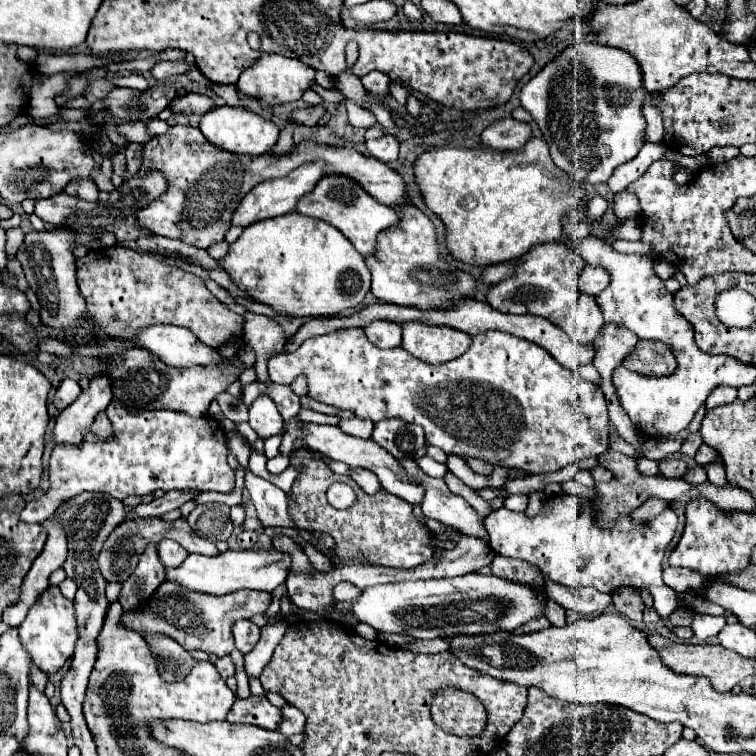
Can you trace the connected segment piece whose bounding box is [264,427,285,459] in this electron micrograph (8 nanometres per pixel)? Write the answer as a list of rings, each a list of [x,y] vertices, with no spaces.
[[[283,427],[280,434],[264,440],[264,454],[268,459],[275,457],[279,453],[279,447],[284,433],[285,427]]]

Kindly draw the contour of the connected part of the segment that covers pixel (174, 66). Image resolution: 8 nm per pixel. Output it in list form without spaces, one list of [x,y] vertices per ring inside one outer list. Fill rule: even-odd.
[[[185,59],[181,61],[163,61],[163,63],[157,63],[153,69],[151,69],[151,75],[159,81],[165,81],[173,75],[183,75],[189,71],[189,65]]]

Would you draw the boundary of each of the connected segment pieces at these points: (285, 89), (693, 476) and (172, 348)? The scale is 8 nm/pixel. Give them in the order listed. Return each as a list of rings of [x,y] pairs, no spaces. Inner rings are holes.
[[[263,55],[251,69],[245,69],[245,73],[241,73],[235,87],[243,95],[261,99],[269,105],[285,105],[285,103],[299,101],[301,95],[307,89],[311,89],[313,83],[315,83],[315,71],[305,67],[305,63],[297,59],[285,59],[283,55]]]
[[[695,467],[693,471],[685,473],[681,479],[689,481],[689,483],[693,483],[693,485],[701,485],[701,483],[705,483],[705,481],[707,481],[707,473],[705,473],[705,469],[703,469],[703,467]]]
[[[153,325],[129,339],[131,345],[143,347],[173,367],[213,365],[221,361],[217,349],[205,347],[189,329],[175,325]]]

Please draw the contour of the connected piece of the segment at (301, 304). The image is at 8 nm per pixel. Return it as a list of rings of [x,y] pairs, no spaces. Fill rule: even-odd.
[[[299,213],[281,215],[277,219],[267,219],[243,229],[241,237],[231,243],[227,255],[219,259],[219,267],[229,273],[231,281],[245,291],[253,301],[265,303],[285,317],[331,317],[349,307],[363,303],[369,287],[371,273],[365,265],[365,259],[355,251],[345,235],[333,225],[305,217]]]

